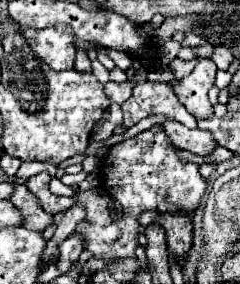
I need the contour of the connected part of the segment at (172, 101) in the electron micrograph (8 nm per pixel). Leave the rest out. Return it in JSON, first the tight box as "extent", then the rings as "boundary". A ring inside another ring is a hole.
{"extent":[122,82,196,128],"boundary":[[[138,82],[132,88],[132,96],[122,104],[122,112],[126,128],[152,114],[170,116],[188,128],[196,126],[196,118],[186,112],[170,84],[164,82]]]}

